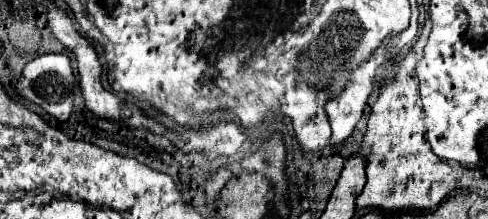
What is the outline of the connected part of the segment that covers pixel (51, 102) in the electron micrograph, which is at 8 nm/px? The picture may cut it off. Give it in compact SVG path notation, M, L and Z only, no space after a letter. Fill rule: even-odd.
M44 54L44 56L30 60L24 66L22 76L16 82L16 94L20 98L28 100L28 102L38 104L52 118L66 122L70 112L72 112L72 100L74 100L72 82L74 82L74 74L72 74L72 66L70 66L68 56L64 56L64 54Z

